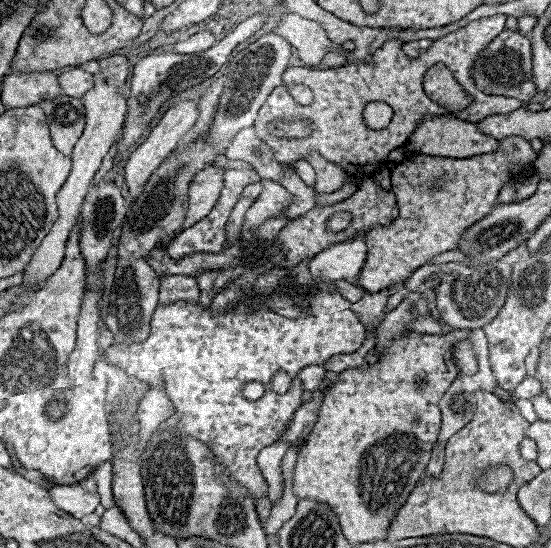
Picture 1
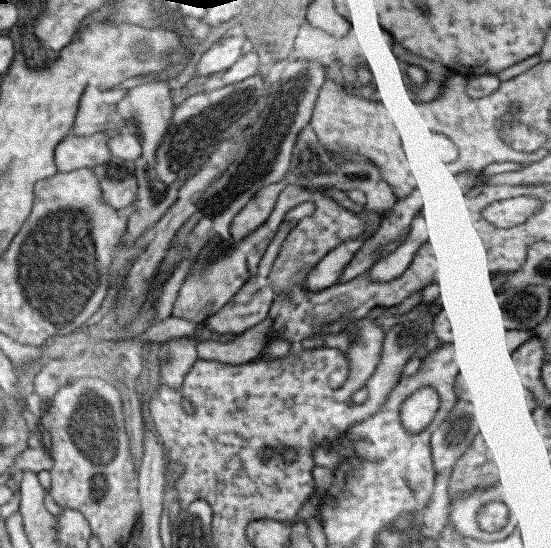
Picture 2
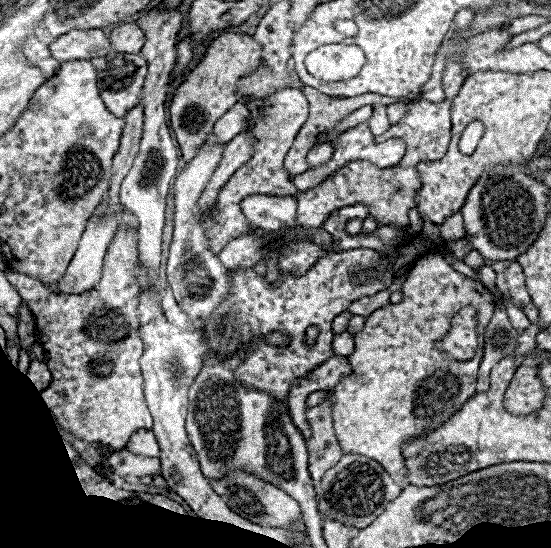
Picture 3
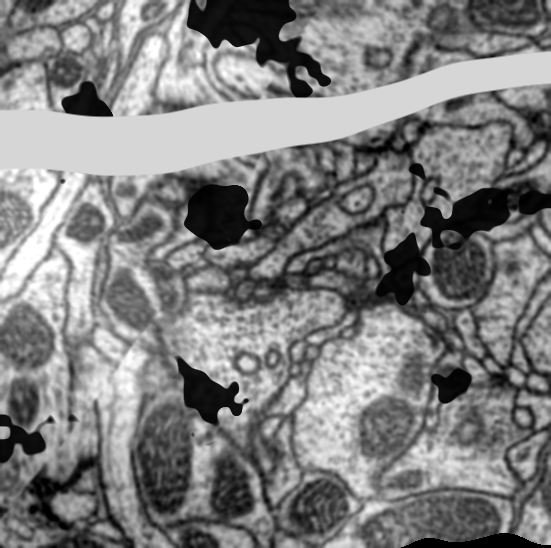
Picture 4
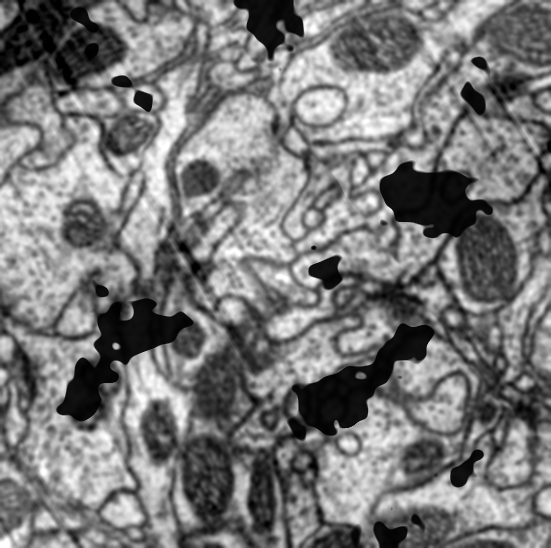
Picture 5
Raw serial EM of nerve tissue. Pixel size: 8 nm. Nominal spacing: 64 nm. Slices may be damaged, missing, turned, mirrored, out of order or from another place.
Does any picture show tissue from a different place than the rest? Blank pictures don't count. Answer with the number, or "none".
none

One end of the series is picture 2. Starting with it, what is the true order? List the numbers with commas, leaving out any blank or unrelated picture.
2, 1, 4, 3, 5

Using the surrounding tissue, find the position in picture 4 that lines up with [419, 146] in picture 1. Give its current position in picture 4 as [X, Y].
[429, 117]

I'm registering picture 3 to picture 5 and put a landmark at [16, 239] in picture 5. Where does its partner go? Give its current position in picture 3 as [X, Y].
[21, 191]

